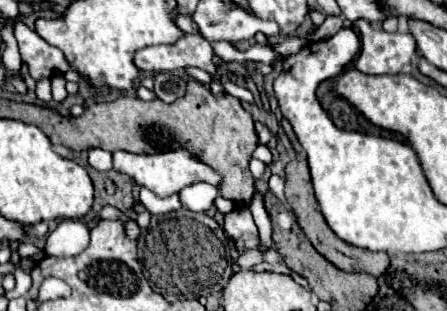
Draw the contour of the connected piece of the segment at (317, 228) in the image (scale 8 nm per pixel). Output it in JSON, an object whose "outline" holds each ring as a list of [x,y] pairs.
{"outline":[[[295,170],[295,172],[291,172],[291,176],[287,174],[285,196],[287,196],[287,204],[291,206],[291,210],[297,216],[297,222],[299,222],[301,230],[305,232],[305,236],[309,238],[313,248],[319,254],[323,254],[331,264],[335,264],[337,268],[341,268],[345,272],[365,272],[365,274],[373,274],[373,276],[381,276],[385,272],[385,268],[389,266],[389,256],[385,252],[371,252],[371,250],[347,244],[341,238],[337,238],[335,232],[327,226],[327,222],[325,222],[325,218],[319,210],[319,204],[315,200],[315,194],[313,194],[309,170]]]}

